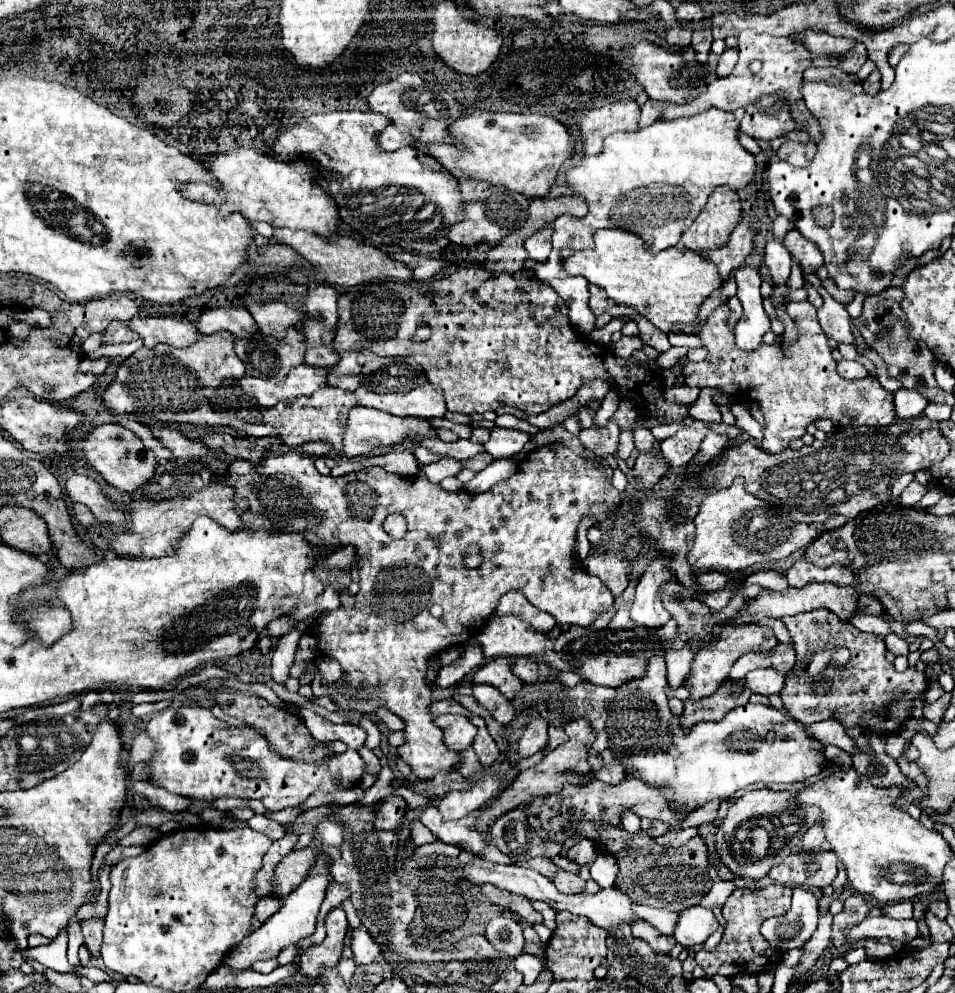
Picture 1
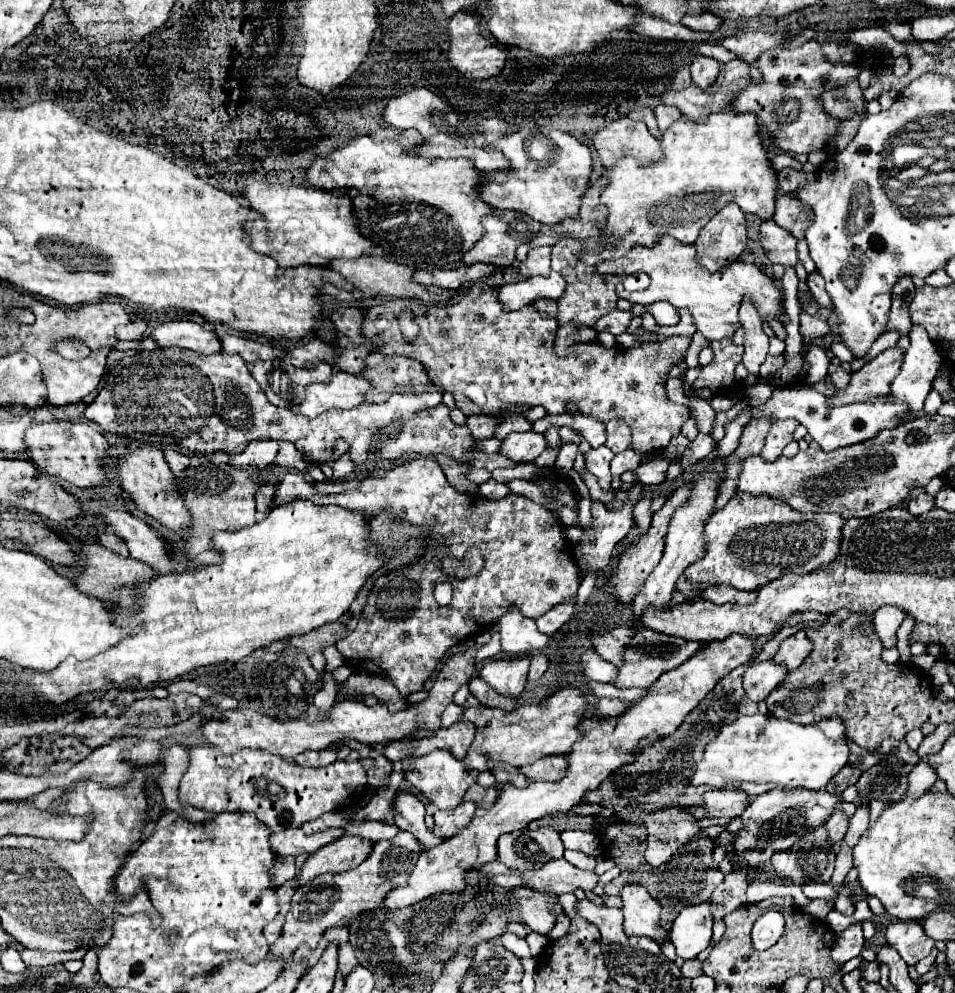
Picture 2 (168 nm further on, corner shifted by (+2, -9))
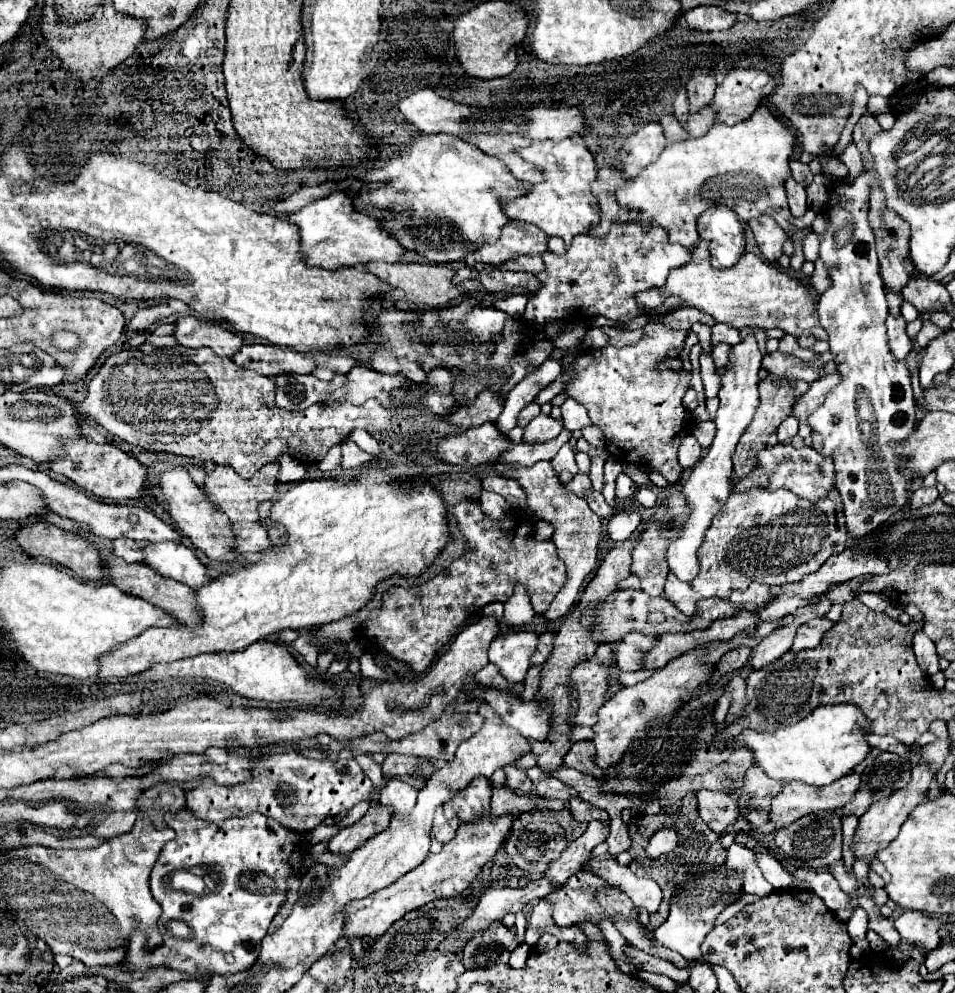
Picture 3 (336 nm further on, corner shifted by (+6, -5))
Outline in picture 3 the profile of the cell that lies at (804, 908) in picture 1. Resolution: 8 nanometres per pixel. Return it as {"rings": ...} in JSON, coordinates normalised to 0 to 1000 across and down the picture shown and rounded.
{"rings":[[[836,874],[829,881],[835,885],[843,885],[847,887],[849,895],[864,907],[866,913],[870,913],[870,917],[879,917],[879,915],[891,915],[891,905],[887,899],[881,897],[881,893],[876,891],[876,887],[870,883],[870,879],[866,875],[843,875]]]}

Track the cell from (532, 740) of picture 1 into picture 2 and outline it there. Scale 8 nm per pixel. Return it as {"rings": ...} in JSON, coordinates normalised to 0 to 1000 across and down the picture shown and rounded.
{"rings":[[[573,760],[564,764],[558,770],[550,770],[546,778],[552,784],[564,784],[564,787],[583,787],[592,780],[594,776],[594,762],[587,760]]]}

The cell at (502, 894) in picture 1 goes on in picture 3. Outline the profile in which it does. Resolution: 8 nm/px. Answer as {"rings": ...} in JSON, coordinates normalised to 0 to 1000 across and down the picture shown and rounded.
{"rings":[[[606,877],[604,881],[600,881],[592,893],[583,899],[575,901],[575,907],[579,909],[579,925],[585,934],[598,934],[604,930],[627,930],[627,927],[644,927],[644,925],[652,925],[652,927],[665,927],[669,930],[669,919],[665,917],[665,911],[661,909],[661,905],[657,905],[657,901],[648,899],[648,897],[640,897],[640,895],[631,895],[631,887],[623,881],[619,881],[617,877]]]}

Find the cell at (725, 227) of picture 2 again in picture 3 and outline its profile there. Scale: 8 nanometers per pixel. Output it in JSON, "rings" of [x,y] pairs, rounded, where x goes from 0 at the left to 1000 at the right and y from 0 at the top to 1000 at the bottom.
{"rings":[[[751,206],[732,219],[732,239],[742,245],[745,265],[751,271],[768,269],[780,253],[778,225],[763,208]]]}

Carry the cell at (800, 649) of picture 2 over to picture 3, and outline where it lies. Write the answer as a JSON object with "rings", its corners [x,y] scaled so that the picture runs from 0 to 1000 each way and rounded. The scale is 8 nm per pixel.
{"rings":[[[849,623],[847,627],[839,629],[835,633],[835,639],[832,639],[832,646],[830,646],[830,652],[828,656],[841,656],[841,654],[851,654],[860,648],[860,641],[872,631],[874,627],[868,625],[868,623]]]}

